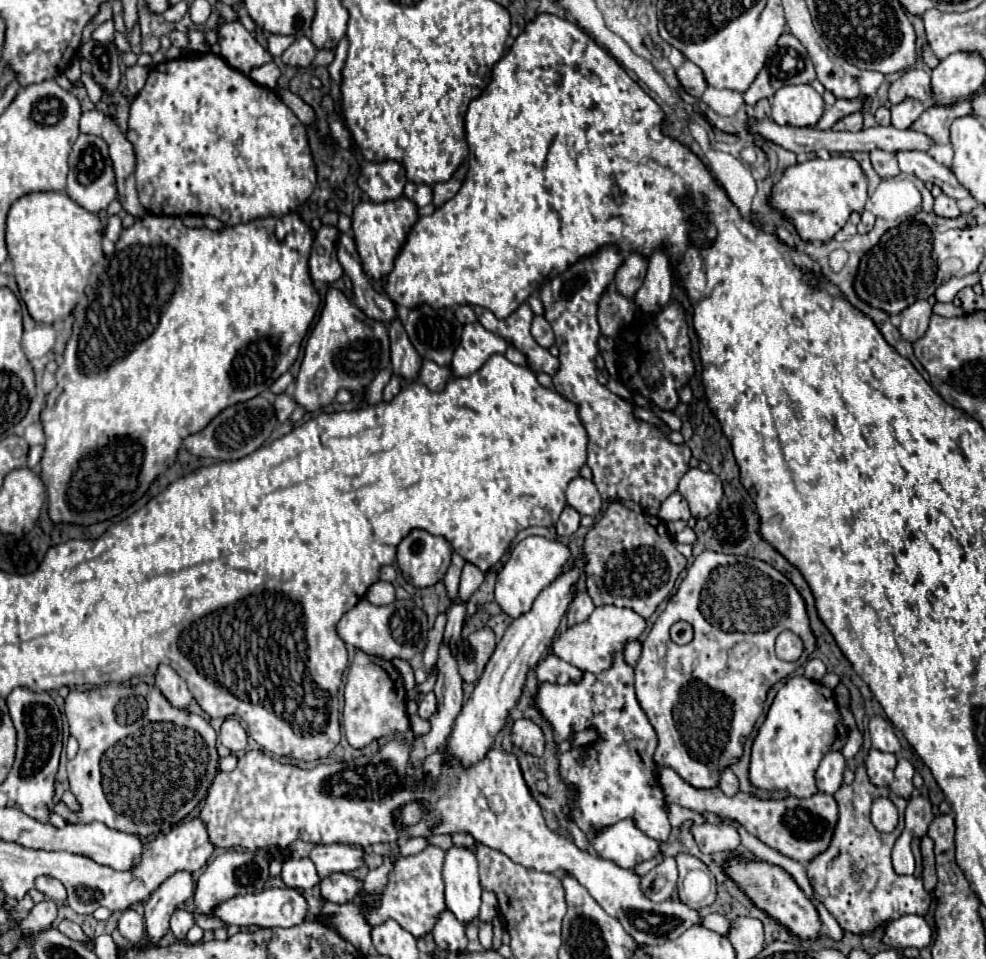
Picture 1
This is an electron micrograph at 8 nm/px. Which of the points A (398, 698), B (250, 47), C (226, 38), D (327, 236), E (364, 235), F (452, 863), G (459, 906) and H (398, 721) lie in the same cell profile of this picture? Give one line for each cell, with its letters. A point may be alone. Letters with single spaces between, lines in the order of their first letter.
A H
B C
D
E
F G

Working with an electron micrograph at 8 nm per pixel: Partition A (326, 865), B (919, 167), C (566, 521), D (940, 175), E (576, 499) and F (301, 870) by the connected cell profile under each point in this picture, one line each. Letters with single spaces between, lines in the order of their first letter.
A
B D
C
E
F

